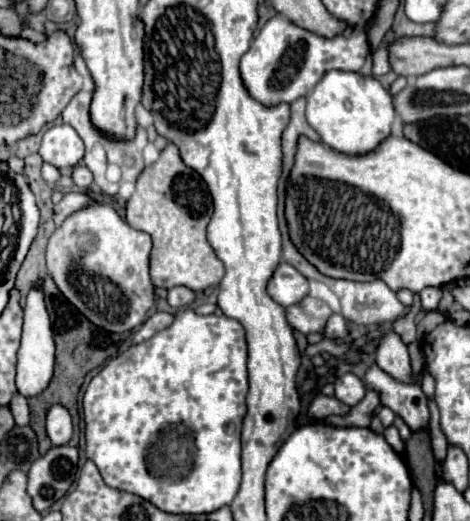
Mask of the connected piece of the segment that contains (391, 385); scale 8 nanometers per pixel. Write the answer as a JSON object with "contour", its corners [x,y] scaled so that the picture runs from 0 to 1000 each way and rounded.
{"contour":[[[800,699],[779,710],[774,737],[783,749],[800,749],[809,756],[813,779],[826,779],[838,795],[855,798],[872,825],[911,818],[911,768],[889,737],[847,733]]]}

